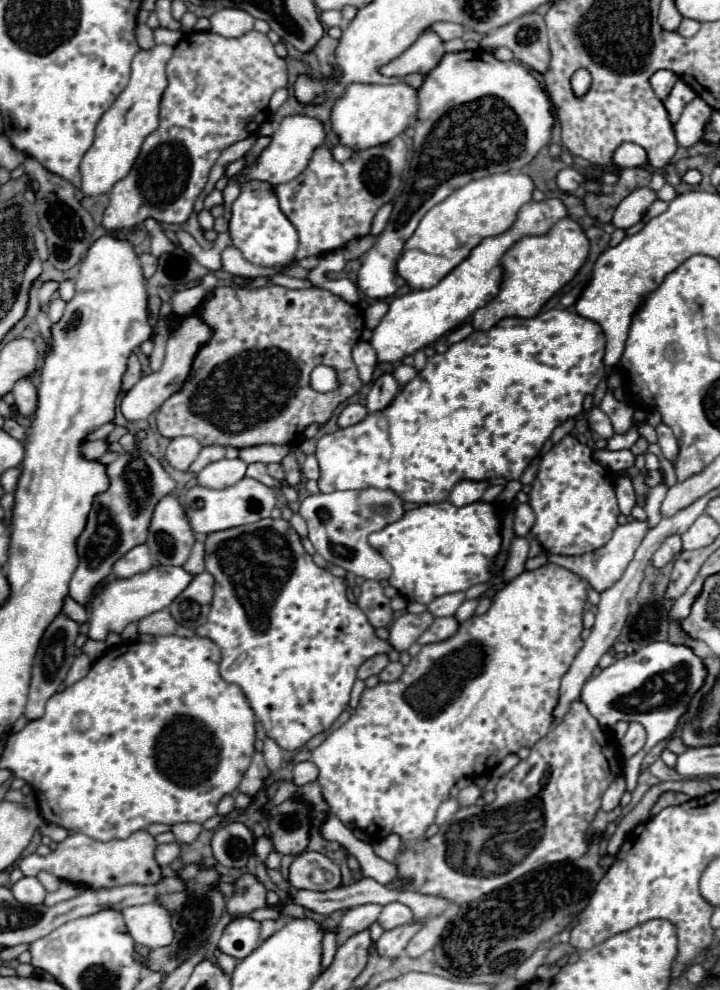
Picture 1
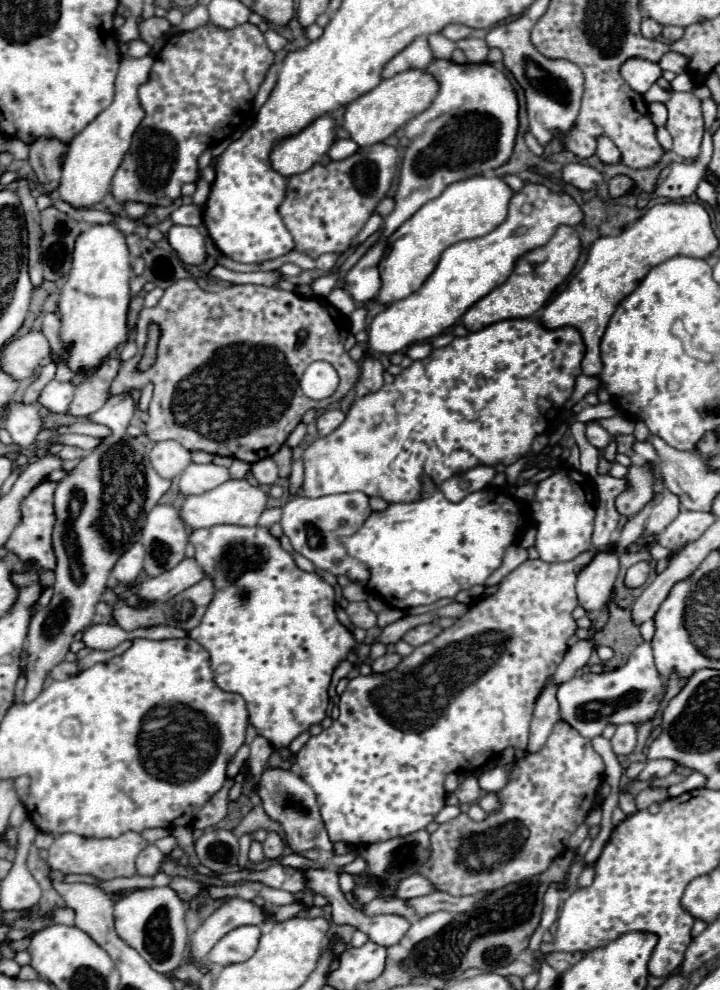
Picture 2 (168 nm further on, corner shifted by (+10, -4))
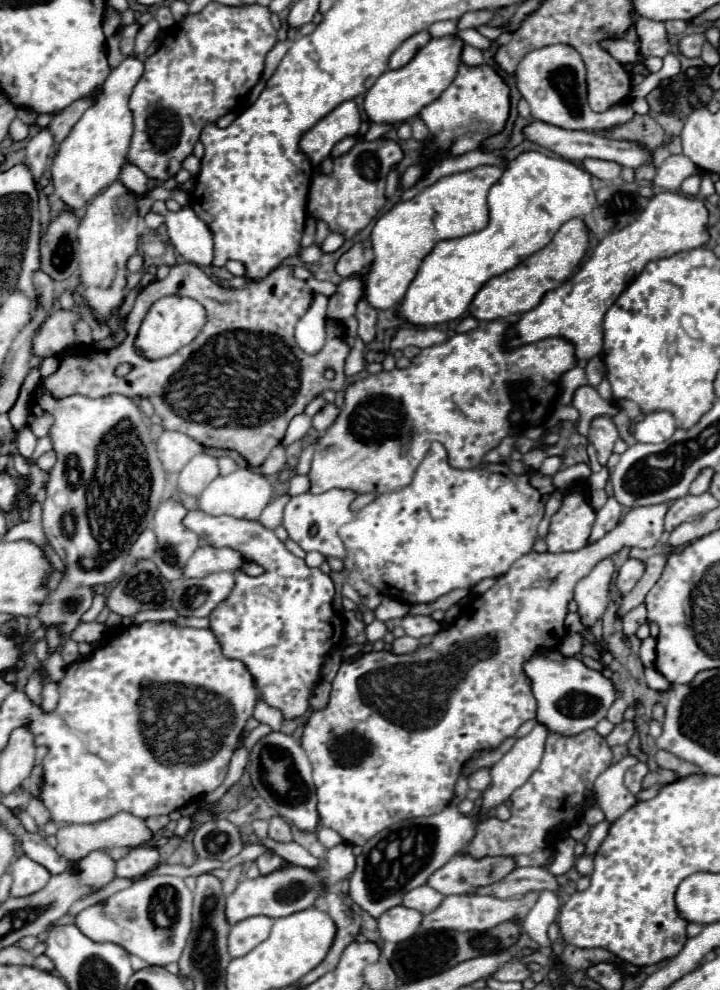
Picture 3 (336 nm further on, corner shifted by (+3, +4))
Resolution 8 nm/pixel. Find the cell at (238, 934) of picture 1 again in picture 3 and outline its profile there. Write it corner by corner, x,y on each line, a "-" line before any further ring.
251,916
251,918
245,918
237,924
233,924
229,928
229,934
227,934
229,956
233,956
233,958
245,956
257,944
267,940
275,920
277,918
269,918
269,916

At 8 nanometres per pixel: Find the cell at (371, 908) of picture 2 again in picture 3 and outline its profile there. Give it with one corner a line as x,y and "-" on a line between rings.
419,886
411,892
407,892
407,896
403,896
403,906
407,908
415,908
421,914
429,914
433,912
443,900
443,894
433,890
431,886

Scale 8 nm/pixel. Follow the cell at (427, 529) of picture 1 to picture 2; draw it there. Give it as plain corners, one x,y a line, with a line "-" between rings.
422,478
422,484
424,484
424,492
420,502
390,504
382,512
372,512
372,516
364,522
364,526
356,534
344,538
344,546
348,554
364,562
372,572
368,580
368,588
376,590
388,606
400,610
434,604
440,598
454,598
460,590
468,590
476,584
484,584
486,578
502,564
506,546
514,544
524,532
524,528
532,524
524,504
510,500
498,490
472,492
462,502
452,504
444,498
444,494
438,488
434,488
434,484
428,478

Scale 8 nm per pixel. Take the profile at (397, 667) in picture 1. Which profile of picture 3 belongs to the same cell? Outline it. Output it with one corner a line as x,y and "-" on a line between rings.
401,636
393,640
393,652
395,654
407,654
407,652
415,652
419,648
419,640
411,638
411,636

